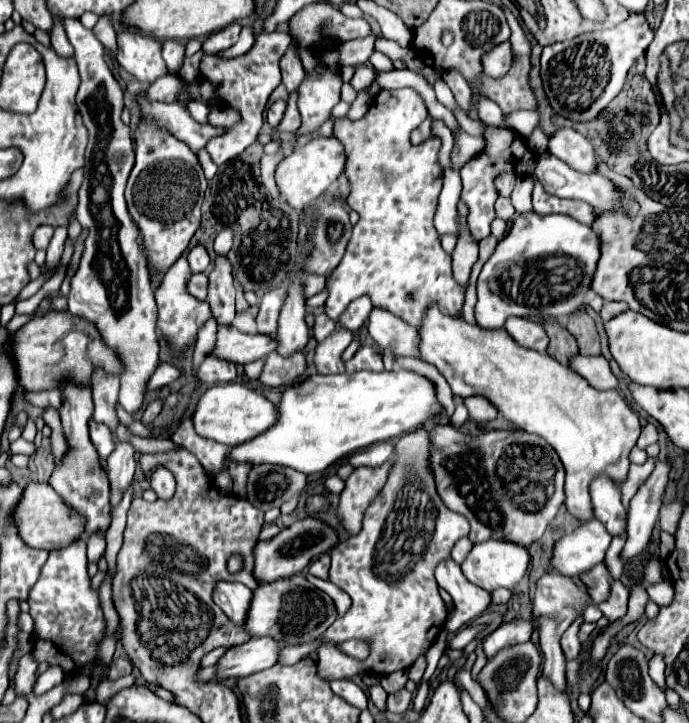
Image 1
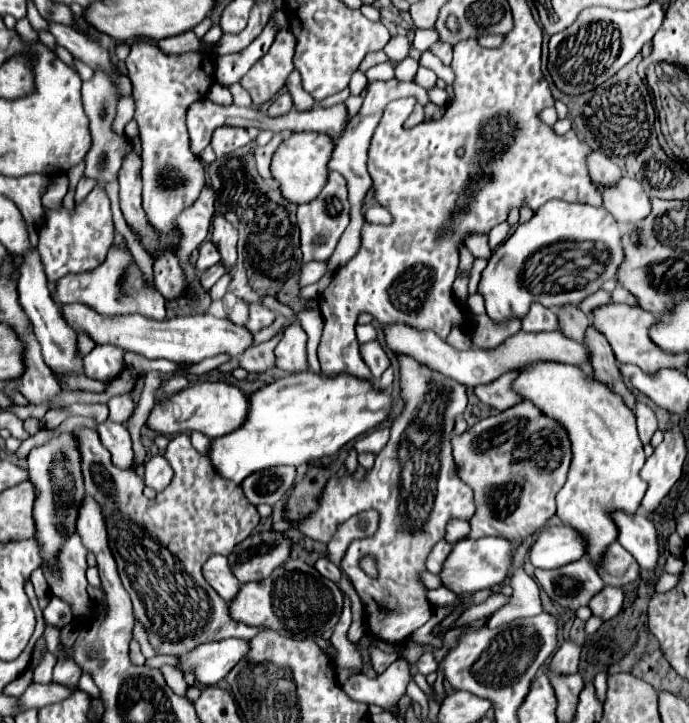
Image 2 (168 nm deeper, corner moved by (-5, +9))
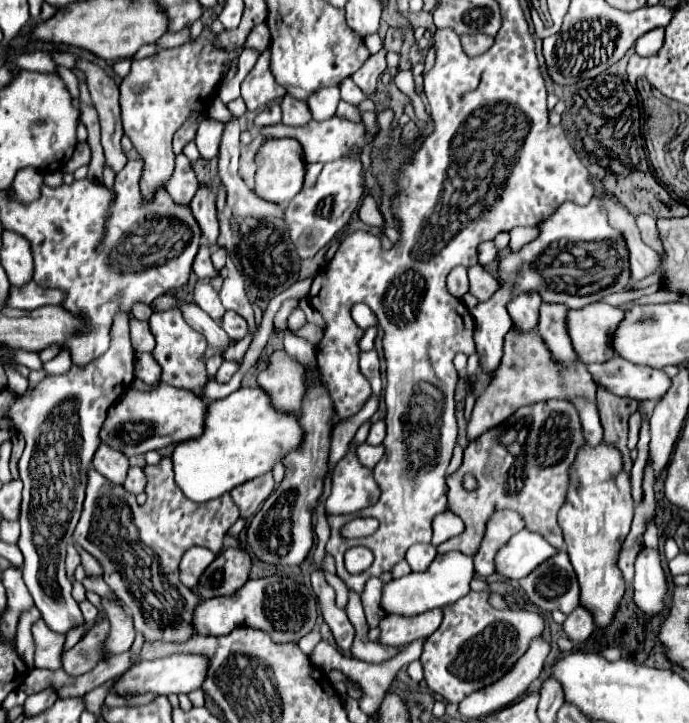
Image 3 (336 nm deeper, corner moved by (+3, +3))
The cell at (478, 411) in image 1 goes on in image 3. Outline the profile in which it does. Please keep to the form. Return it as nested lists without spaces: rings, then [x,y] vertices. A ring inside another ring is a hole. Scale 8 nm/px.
[[[511,330],[505,338],[503,360],[501,360],[499,368],[495,370],[491,384],[483,390],[483,394],[477,396],[477,402],[475,402],[475,408],[471,412],[471,420],[467,426],[467,438],[469,440],[477,438],[485,430],[489,430],[489,428],[497,426],[499,422],[503,422],[505,418],[509,418],[513,414],[513,410],[517,410],[521,406],[545,402],[551,398],[567,400],[567,398],[575,398],[575,396],[587,396],[591,400],[595,400],[595,382],[593,382],[591,374],[587,372],[587,368],[583,364],[573,364],[569,368],[563,368],[553,360],[547,346],[535,332],[517,334],[515,330]]]

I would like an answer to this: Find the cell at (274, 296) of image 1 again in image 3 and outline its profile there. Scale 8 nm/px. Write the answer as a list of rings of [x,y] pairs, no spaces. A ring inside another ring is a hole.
[[[225,312],[223,316],[223,328],[233,340],[241,340],[247,334],[247,322],[237,312]]]

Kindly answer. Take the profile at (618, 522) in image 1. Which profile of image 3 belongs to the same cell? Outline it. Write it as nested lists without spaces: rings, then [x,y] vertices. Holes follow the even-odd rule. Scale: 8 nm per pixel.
[[[641,550],[635,560],[635,578],[633,578],[635,596],[633,602],[639,610],[653,616],[663,610],[663,598],[667,592],[665,574],[661,568],[661,556],[657,550]]]

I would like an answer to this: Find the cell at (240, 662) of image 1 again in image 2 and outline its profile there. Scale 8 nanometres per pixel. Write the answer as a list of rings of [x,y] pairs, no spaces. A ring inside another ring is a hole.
[[[237,638],[199,644],[191,652],[179,656],[177,670],[183,674],[193,674],[201,686],[215,686],[227,676],[229,668],[245,656],[245,652],[247,642]]]

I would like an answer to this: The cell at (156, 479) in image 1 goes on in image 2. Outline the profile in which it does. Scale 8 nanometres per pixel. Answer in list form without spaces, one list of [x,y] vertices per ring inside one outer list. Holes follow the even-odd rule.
[[[151,456],[143,464],[143,468],[145,468],[145,476],[143,476],[145,486],[153,488],[155,492],[161,492],[173,478],[173,470],[169,468],[169,464],[165,464],[163,456]]]

